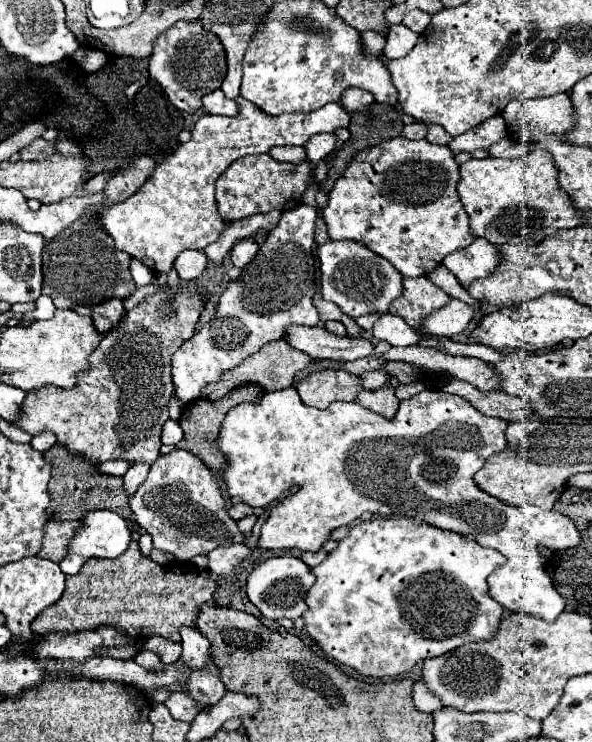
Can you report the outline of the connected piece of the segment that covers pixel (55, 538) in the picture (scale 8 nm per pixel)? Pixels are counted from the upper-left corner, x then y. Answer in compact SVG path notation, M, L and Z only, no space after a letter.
M48 520L44 526L44 538L42 538L42 548L38 552L40 558L48 558L52 562L60 562L64 558L64 544L68 542L68 536L76 532L80 522L56 522Z

